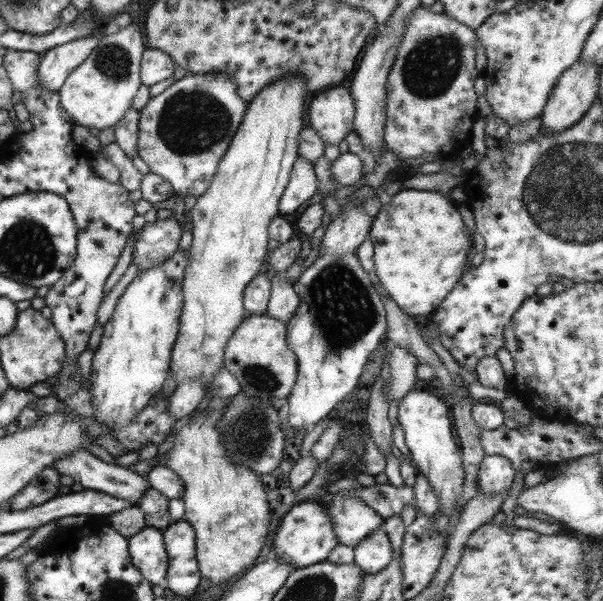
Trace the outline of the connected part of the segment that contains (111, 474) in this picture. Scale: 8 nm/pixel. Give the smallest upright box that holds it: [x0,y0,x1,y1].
[49,450,148,505]

